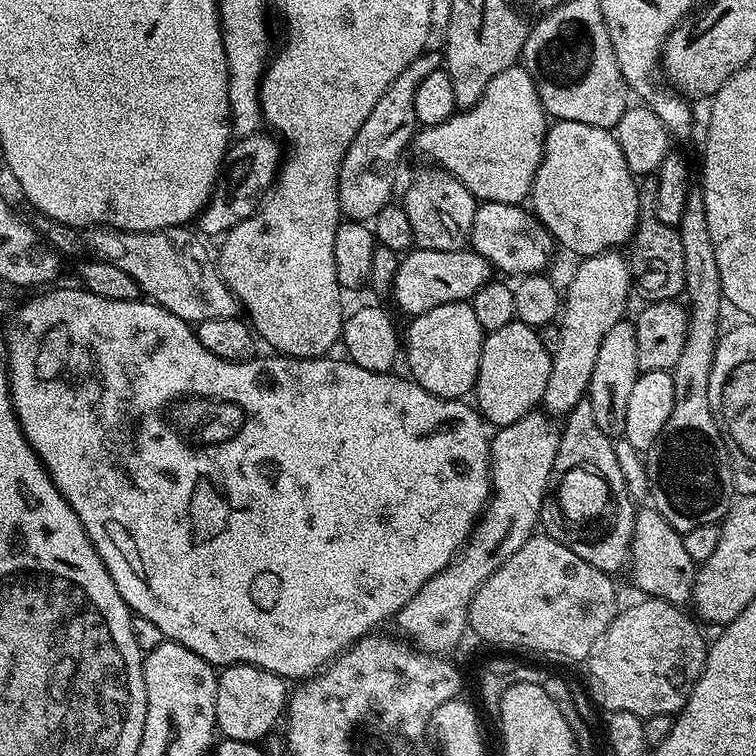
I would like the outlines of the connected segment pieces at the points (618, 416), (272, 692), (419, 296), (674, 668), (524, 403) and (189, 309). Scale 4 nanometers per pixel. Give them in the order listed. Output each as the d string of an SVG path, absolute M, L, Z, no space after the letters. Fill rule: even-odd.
M625 318L618 321L602 338L602 346L598 349L598 358L594 361L594 374L590 374L586 398L590 406L594 406L594 422L598 422L598 430L602 430L607 436L619 437L626 426L626 402L630 402L630 390L634 390L636 377L641 373L638 366L638 334L635 323Z
M229 664L216 678L216 726L221 737L229 740L251 740L259 742L267 732L277 727L285 715L290 695L284 677L270 670L262 670L253 664Z
M417 247L409 251L401 259L398 270L394 274L392 283L391 299L396 299L396 304L405 312L408 318L426 314L426 310L434 310L434 306L446 306L447 304L463 304L471 301L482 286L493 279L494 269L492 263L486 258L482 258L471 250L461 250L458 252L447 252L446 250L430 250L429 248Z
M655 598L641 601L641 604L632 604L629 608L621 607L598 642L594 642L592 654L586 661L586 667L592 671L588 688L605 713L625 712L641 718L654 714L672 716L684 709L702 674L709 641L704 640L701 625L691 615L688 617L683 607Z
M512 320L485 335L474 389L475 407L489 425L503 426L518 422L518 418L533 411L543 401L551 369L552 353L542 346L539 331L520 320Z
M96 226L87 233L86 243L93 257L122 266L151 303L161 304L187 324L195 326L210 318L239 317L240 301L220 277L217 261L208 257L205 241L195 231L188 231L192 230L184 226L157 232L124 232L121 228Z

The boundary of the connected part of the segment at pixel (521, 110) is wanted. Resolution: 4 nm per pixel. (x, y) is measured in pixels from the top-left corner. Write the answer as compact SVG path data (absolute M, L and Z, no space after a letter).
M523 66L514 68L507 68L502 70L502 74L498 74L498 78L490 78L490 82L486 86L486 90L482 93L482 98L475 104L474 107L467 110L457 111L446 122L442 122L439 126L430 126L429 128L421 127L414 137L414 148L420 152L425 152L429 156L431 163L435 167L444 169L449 172L454 178L458 178L462 182L462 186L466 186L466 190L470 190L470 194L476 197L477 201L483 202L489 200L490 202L506 202L507 204L523 205L529 199L532 183L536 177L538 166L542 162L542 154L544 153L544 139L550 127L550 117L544 111L542 102L538 98L538 90L534 86L534 82L530 78L530 74Z

